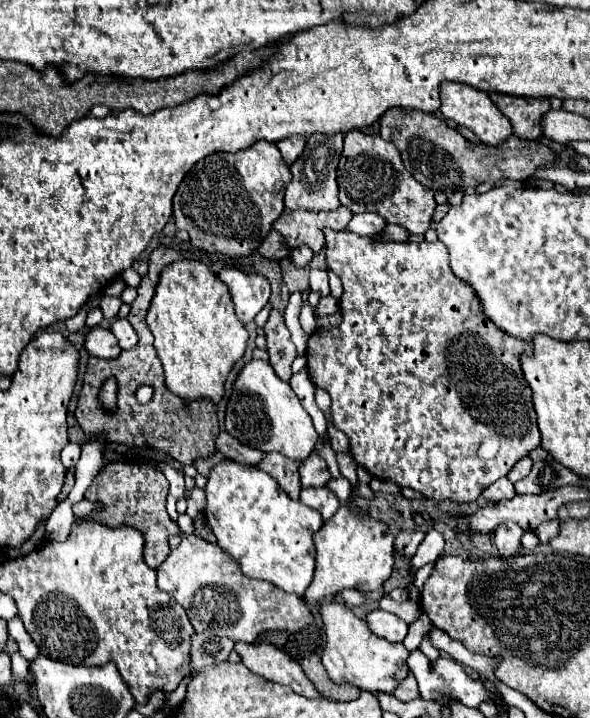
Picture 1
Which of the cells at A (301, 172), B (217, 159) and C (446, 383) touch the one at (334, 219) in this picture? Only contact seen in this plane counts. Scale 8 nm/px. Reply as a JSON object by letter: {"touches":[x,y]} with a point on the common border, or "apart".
{"A":{"touches":[311,210]},"B":{"touches":[276,219]},"C":{"touches":[331,229]}}

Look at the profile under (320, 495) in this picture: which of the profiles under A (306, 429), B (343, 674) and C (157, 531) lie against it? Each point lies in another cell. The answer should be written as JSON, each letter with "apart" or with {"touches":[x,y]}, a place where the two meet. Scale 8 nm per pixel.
{"A":"apart","B":"apart","C":"apart"}

